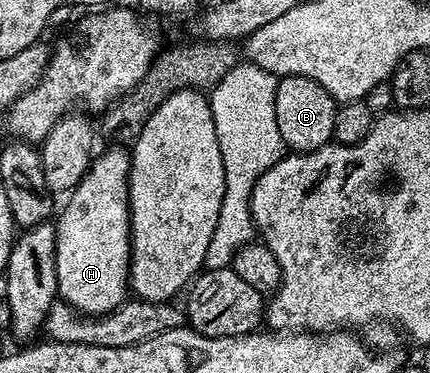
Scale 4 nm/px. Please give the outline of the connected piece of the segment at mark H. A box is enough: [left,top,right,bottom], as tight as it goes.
[55,145,132,315]

